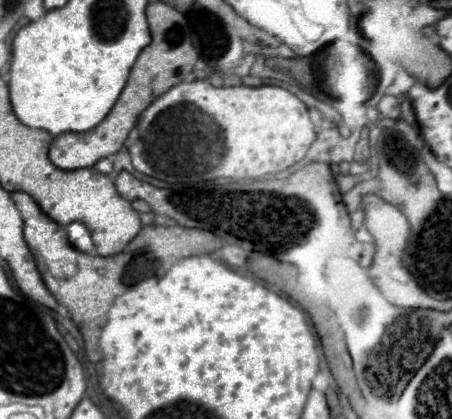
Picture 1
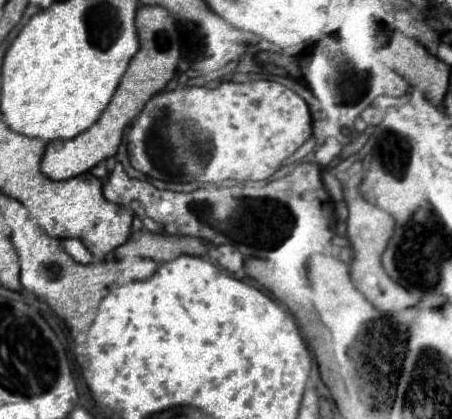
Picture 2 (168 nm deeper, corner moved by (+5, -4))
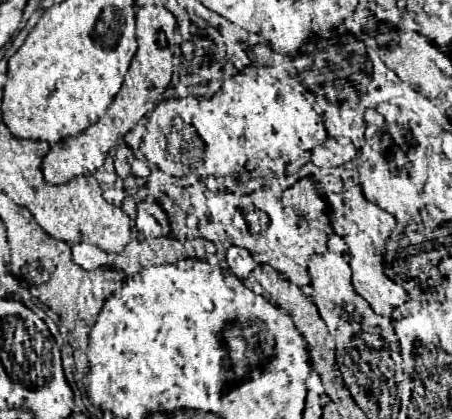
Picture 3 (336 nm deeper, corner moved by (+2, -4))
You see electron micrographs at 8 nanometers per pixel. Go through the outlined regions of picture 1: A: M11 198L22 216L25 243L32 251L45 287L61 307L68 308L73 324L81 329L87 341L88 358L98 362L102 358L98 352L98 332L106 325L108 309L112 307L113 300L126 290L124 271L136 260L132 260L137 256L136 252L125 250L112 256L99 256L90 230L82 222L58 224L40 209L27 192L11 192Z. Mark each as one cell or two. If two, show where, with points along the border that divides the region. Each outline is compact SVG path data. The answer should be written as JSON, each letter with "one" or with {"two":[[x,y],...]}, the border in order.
{"A":{"two":[[65,225],[66,236],[74,246],[83,252],[95,254]]}}

